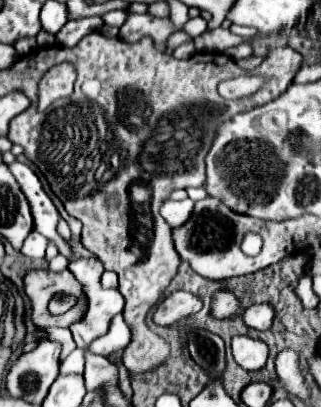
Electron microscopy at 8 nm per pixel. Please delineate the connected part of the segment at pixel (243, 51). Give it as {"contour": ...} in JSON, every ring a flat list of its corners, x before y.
{"contour":[[243,43,238,46,226,49,224,51,224,53,228,57,237,61,237,60,247,58,247,57,253,55,253,49,249,44]]}

